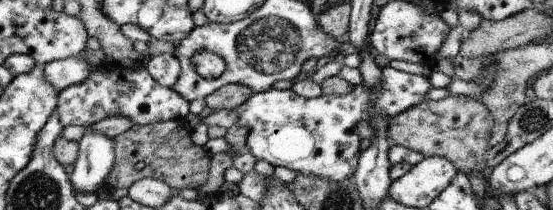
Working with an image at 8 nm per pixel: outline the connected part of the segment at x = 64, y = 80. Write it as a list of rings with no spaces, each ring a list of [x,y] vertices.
[[[80,53],[69,59],[52,61],[43,65],[45,81],[57,92],[73,83],[87,79],[89,71],[91,71],[91,66],[81,57]]]

